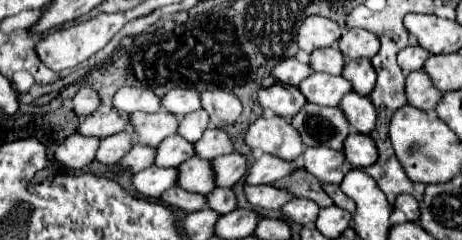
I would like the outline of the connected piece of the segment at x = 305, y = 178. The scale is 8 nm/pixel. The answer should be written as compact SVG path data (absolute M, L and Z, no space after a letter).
M297 168L295 172L291 172L291 176L273 182L273 186L291 192L295 198L309 198L315 204L319 204L319 208L327 208L333 204L333 200L323 192L321 182L315 176L311 176L305 168Z

